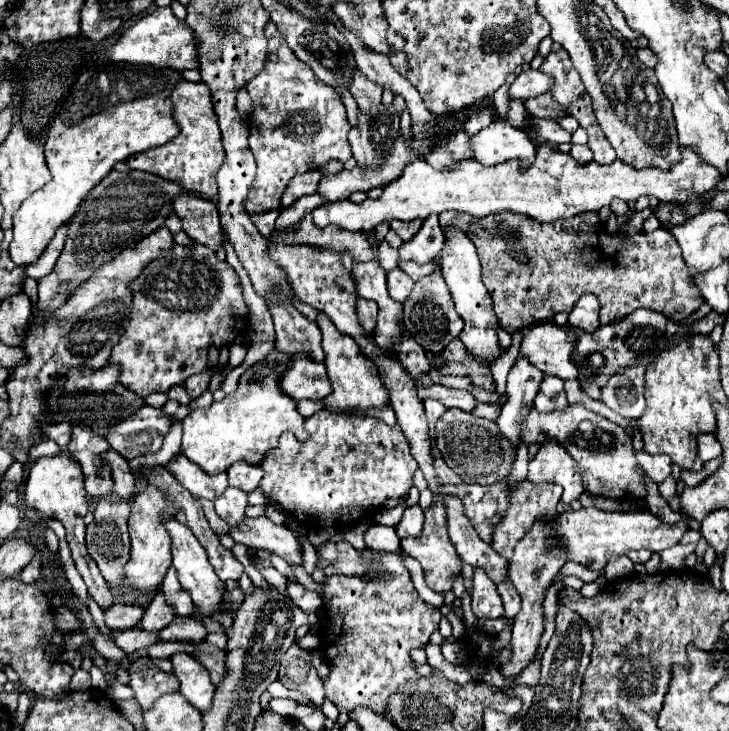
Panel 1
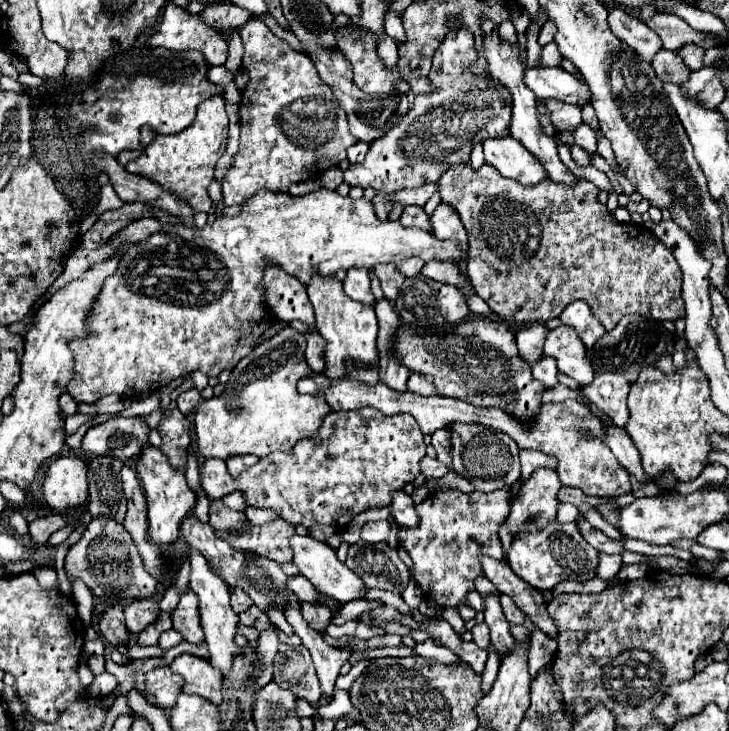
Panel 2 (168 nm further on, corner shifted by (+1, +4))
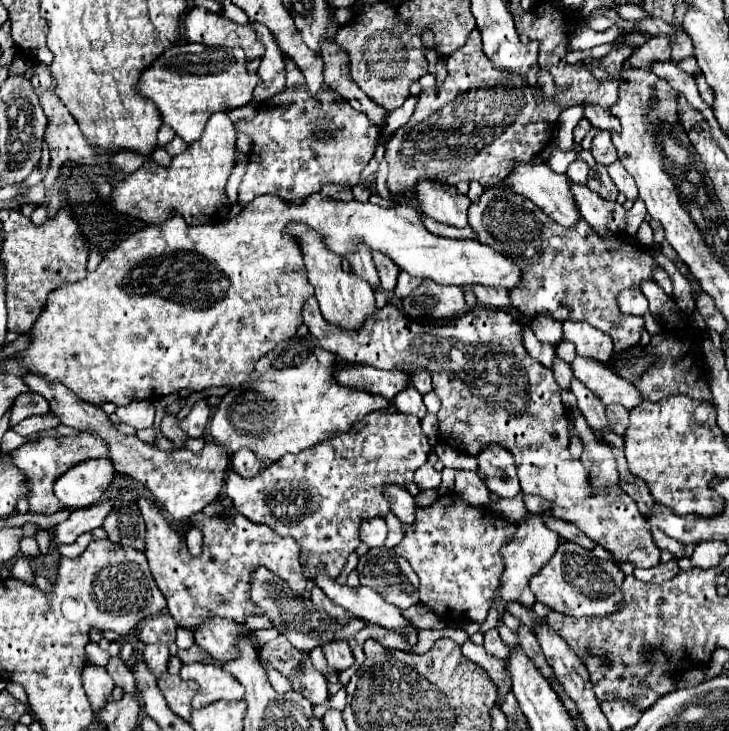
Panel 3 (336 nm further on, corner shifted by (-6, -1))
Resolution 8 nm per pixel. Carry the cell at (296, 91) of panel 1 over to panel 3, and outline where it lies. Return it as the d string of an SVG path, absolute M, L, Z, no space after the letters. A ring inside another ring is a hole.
M284 58L284 64L286 64L284 92L274 94L272 100L262 104L250 122L242 120L234 124L236 132L248 134L252 138L252 150L248 154L246 174L238 190L238 202L242 206L246 206L248 202L252 202L256 196L262 194L274 194L288 202L302 202L310 194L320 192L324 184L342 184L352 188L358 184L364 166L374 158L380 130L368 120L368 116L358 110L352 110L352 106L340 94L330 90L330 86L326 84L322 84L318 94L310 96L298 66L290 58Z

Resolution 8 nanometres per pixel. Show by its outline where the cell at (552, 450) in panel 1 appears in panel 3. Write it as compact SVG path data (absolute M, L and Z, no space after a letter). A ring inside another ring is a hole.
M528 512L528 516L516 526L514 538L502 546L506 570L500 578L500 584L502 584L500 612L506 610L506 602L510 602L510 600L516 600L528 608L534 604L534 594L530 594L530 586L526 586L526 582L530 580L530 574L536 574L542 568L542 562L548 562L552 558L554 550L558 548L558 540L560 540L560 536L546 526L542 512L536 512L536 514Z

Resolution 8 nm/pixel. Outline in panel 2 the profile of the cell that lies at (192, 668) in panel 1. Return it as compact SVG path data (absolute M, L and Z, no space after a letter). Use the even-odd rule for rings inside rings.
M183 653L181 657L177 657L171 663L171 671L185 677L185 687L183 687L185 693L201 695L215 705L219 705L219 701L223 701L223 697L221 697L223 675L219 669L211 667L209 661Z

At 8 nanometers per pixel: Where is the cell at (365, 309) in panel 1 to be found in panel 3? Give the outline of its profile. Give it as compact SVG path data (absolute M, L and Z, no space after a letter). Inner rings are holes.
M358 250L358 254L354 254L354 258L348 258L350 262L350 268L352 268L352 274L356 274L358 278L366 280L374 290L380 286L380 278L378 278L378 272L374 268L374 262L372 262L372 254L368 250Z

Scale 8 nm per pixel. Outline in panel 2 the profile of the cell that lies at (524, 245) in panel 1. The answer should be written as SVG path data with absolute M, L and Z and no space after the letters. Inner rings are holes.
M469 163L465 165L453 165L451 169L445 171L445 175L439 179L439 193L441 193L441 185L451 185L447 187L445 195L441 197L443 201L451 203L467 233L469 233L469 261L467 261L467 275L471 279L471 285L475 289L475 293L479 297L485 299L485 303L493 309L493 313L497 313L499 319L503 319L505 323L509 325L527 325L527 323L535 323L535 321L547 321L547 319L553 319L553 317L559 317L559 313L565 309L565 305L569 305L571 301L585 301L595 319L607 329L611 331L617 321L625 315L641 315L641 317L647 317L647 319L655 319L655 321L675 321L675 319L681 319L685 317L685 309L683 309L683 297L681 297L681 269L675 261L675 257L671 255L671 251L649 231L645 229L643 225L635 225L635 223L619 223L603 203L599 203L599 189L585 181L585 179L579 179L577 185L571 189L567 185L559 185L559 183L553 183L551 179L545 179L541 181L539 185L535 187L523 187L519 185L517 181L511 181L511 179L503 179L499 177L499 173L491 167L491 165L483 165L479 171L473 171Z

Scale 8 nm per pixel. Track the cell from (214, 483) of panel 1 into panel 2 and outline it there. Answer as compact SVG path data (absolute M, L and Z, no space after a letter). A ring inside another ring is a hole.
M363 407L363 409L355 409L355 411L335 411L335 413L331 413L331 415L325 419L325 423L323 423L323 427L321 427L321 431L319 431L317 437L299 441L289 453L271 453L271 455L263 457L257 465L253 465L251 469L247 469L247 473L243 473L243 477L233 479L233 477L229 475L229 471L227 471L225 461L219 461L219 459L207 459L207 461L201 465L201 487L203 487L203 491L209 495L209 499L221 499L221 497L225 497L225 495L229 495L229 493L233 493L233 491L241 491L241 493L245 495L245 503L247 503L247 505L251 505L251 507L259 507L259 509L273 509L273 511L275 511L281 519L285 519L287 523L307 527L309 535L311 535L313 539L317 539L317 541L327 541L331 535L339 533L339 531L341 531L341 529L343 529L355 515L359 515L359 513L363 513L363 511L367 511L367 509L389 507L393 493L395 493L395 491L401 491L407 483L411 483L411 481L415 479L415 475L419 475L419 461L421 461L423 457L425 457L423 433L421 433L417 421L415 421L411 415L401 413L401 415L391 415L391 417L387 417L387 415L379 413L377 409Z

